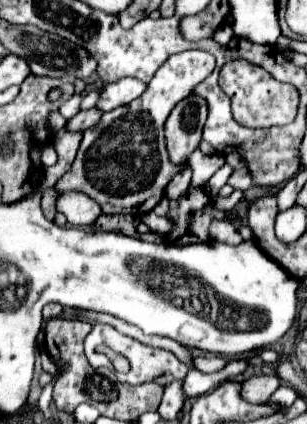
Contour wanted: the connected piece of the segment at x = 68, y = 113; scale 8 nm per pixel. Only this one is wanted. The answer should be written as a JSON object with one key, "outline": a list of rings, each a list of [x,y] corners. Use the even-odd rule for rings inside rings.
{"outline":[[[73,94],[65,104],[61,104],[61,108],[59,108],[59,112],[63,114],[63,118],[71,118],[71,116],[75,116],[77,112],[79,112],[79,104],[81,104],[81,96],[79,94]]]}

